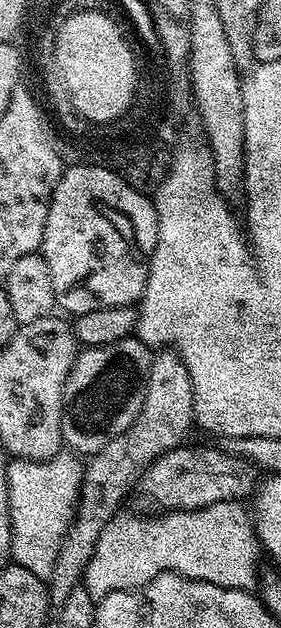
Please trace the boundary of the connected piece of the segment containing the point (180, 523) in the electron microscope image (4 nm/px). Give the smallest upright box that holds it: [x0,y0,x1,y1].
[83,502,263,600]

